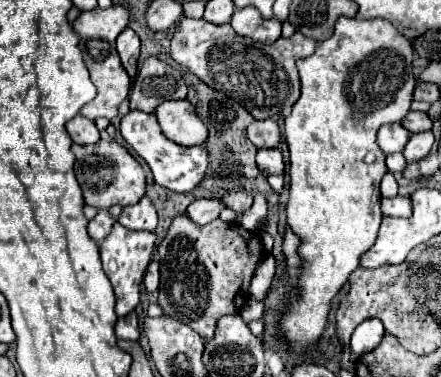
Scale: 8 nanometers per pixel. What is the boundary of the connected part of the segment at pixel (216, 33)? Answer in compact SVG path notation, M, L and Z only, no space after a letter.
M182 18L170 42L170 54L180 66L188 68L210 88L224 92L226 96L248 106L248 112L256 120L290 114L300 96L296 60L314 54L314 50L316 40L310 40L300 32L292 34L290 38L278 38L274 44L260 44L234 34L230 24L216 26L194 18Z

